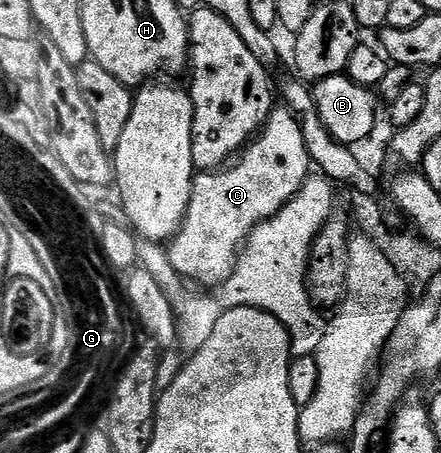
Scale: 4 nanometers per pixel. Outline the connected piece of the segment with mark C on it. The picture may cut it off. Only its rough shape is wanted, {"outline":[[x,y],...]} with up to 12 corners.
{"outline":[[275,106],[233,162],[195,174],[168,243],[202,289],[229,277],[257,223],[311,171],[297,119]]}

